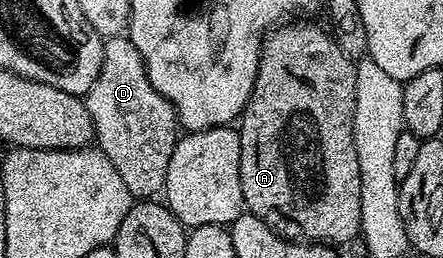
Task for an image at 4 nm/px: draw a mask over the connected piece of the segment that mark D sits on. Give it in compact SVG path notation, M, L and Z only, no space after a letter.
M127 36L105 41L100 75L88 89L86 101L96 126L95 145L118 168L133 199L155 199L164 189L166 168L178 137L178 119L176 109L150 84L142 56Z

